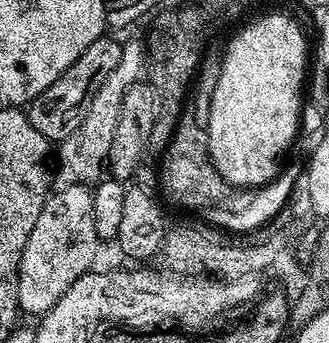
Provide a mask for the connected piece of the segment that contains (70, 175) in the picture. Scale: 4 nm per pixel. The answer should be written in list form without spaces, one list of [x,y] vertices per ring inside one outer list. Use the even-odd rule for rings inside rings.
[[[141,38],[125,40],[122,43],[122,56],[116,69],[104,77],[100,89],[92,97],[92,105],[88,105],[88,113],[84,113],[84,121],[67,139],[61,140],[56,151],[56,175],[63,180],[63,184],[90,185],[103,174],[110,157],[112,137],[116,137],[116,121],[120,121],[120,109],[124,105],[124,95],[133,83],[143,78],[146,66],[146,52]],[[95,178],[95,179],[94,179]],[[94,179],[94,180],[93,180]]]

